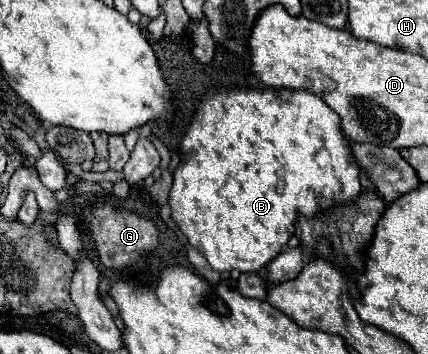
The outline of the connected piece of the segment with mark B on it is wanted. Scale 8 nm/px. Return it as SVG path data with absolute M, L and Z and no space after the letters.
M253 87L211 89L199 99L197 111L193 113L193 119L185 131L185 137L181 139L181 161L179 161L177 169L173 171L173 187L169 193L171 217L177 223L177 227L185 233L189 243L205 255L205 259L209 261L209 265L215 271L223 273L223 271L239 269L243 273L253 273L253 271L261 271L287 245L287 241L295 233L295 217L297 217L295 211L301 211L303 215L311 217L319 211L319 207L325 209L325 207L335 205L337 201L355 199L361 191L359 171L361 169L359 169L359 165L355 165L355 157L351 157L351 145L341 131L339 117L335 117L335 113L331 113L331 109L327 109L327 105L323 105L323 101L319 101L319 97L299 91L299 89L297 91L295 89L271 89L271 87L265 87L265 89L253 89Z

